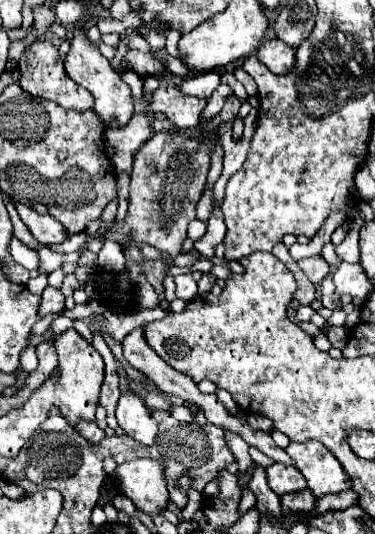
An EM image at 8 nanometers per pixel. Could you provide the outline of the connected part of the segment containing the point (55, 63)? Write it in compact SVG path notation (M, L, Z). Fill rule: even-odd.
M36 40L20 58L20 86L32 96L40 96L52 102L58 102L66 110L92 110L94 98L90 92L80 92L80 86L74 84L74 80L64 72L62 58L56 50L56 46L48 40Z

